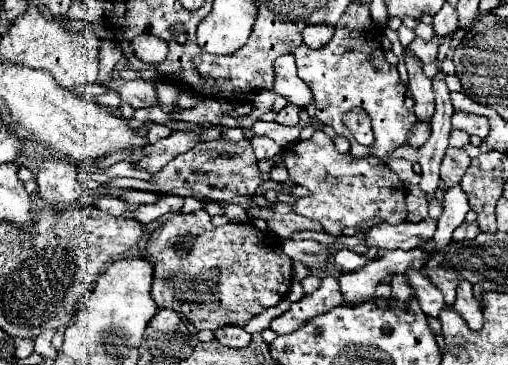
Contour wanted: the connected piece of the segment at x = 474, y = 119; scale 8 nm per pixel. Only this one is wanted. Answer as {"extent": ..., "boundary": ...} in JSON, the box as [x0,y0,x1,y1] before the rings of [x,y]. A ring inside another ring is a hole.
{"extent":[453,112,489,140],"boundary":[[[455,112],[453,114],[453,128],[465,130],[471,136],[479,136],[481,140],[487,138],[489,134],[489,120],[483,116],[473,116],[473,114],[463,114],[463,112]]]}

